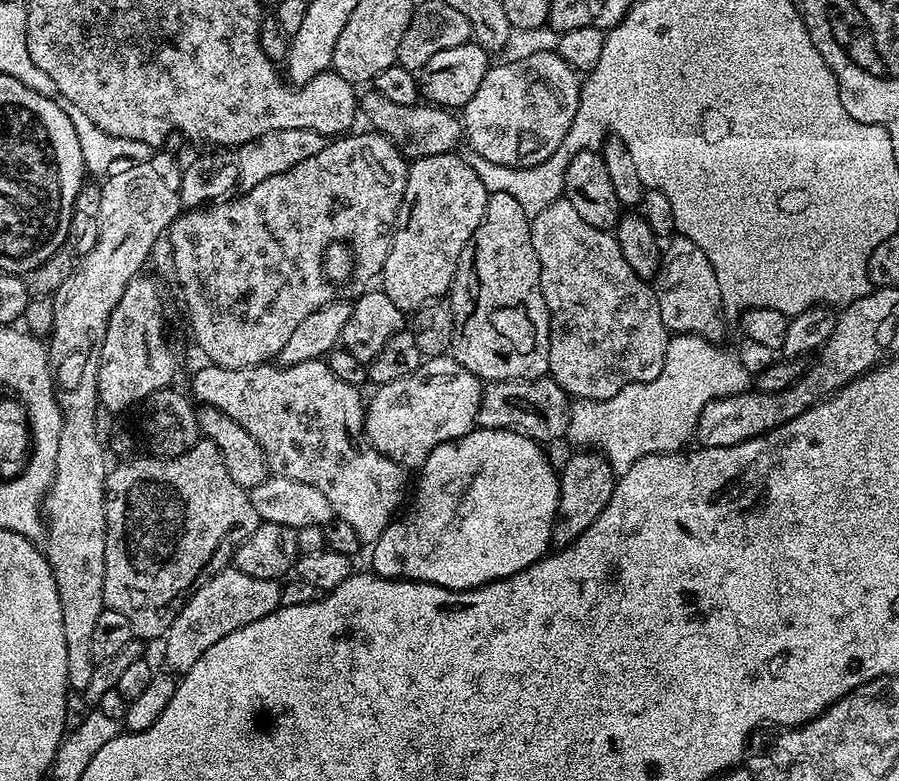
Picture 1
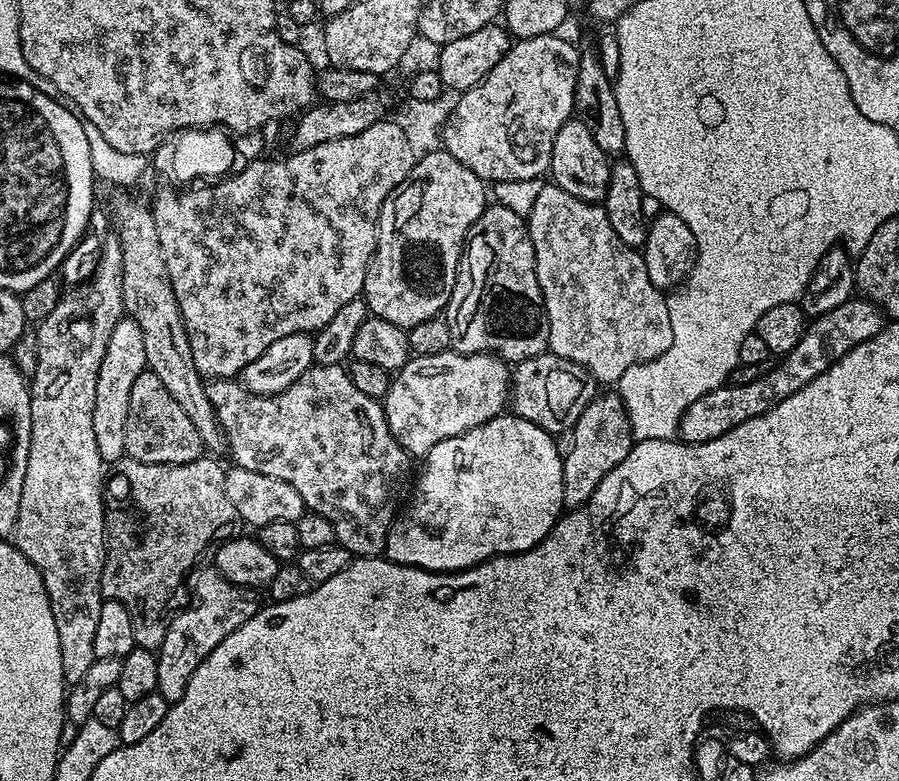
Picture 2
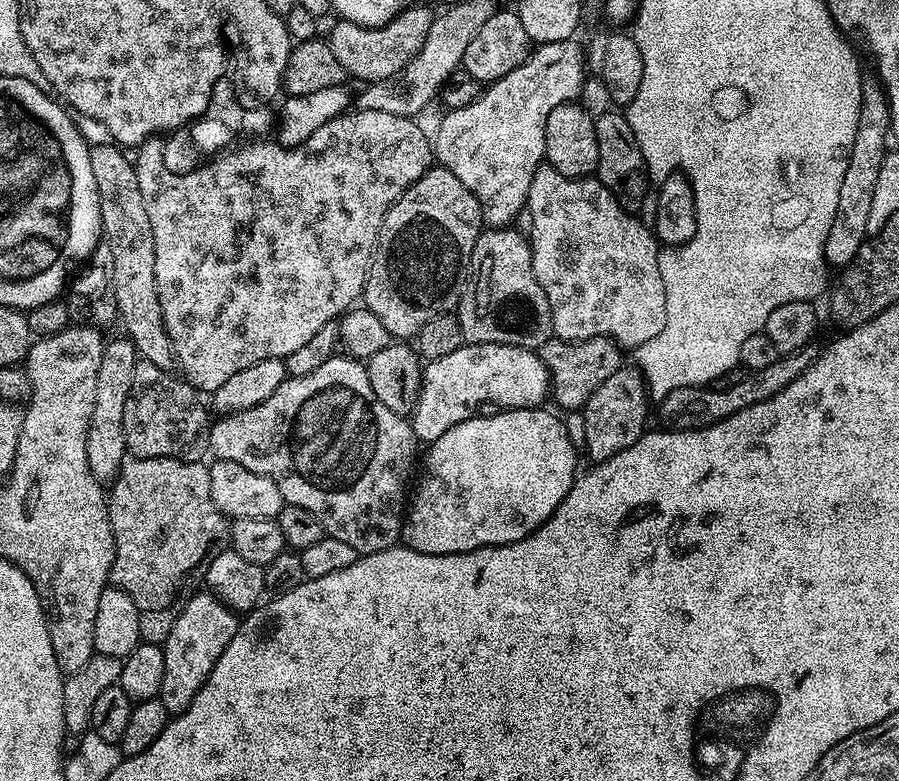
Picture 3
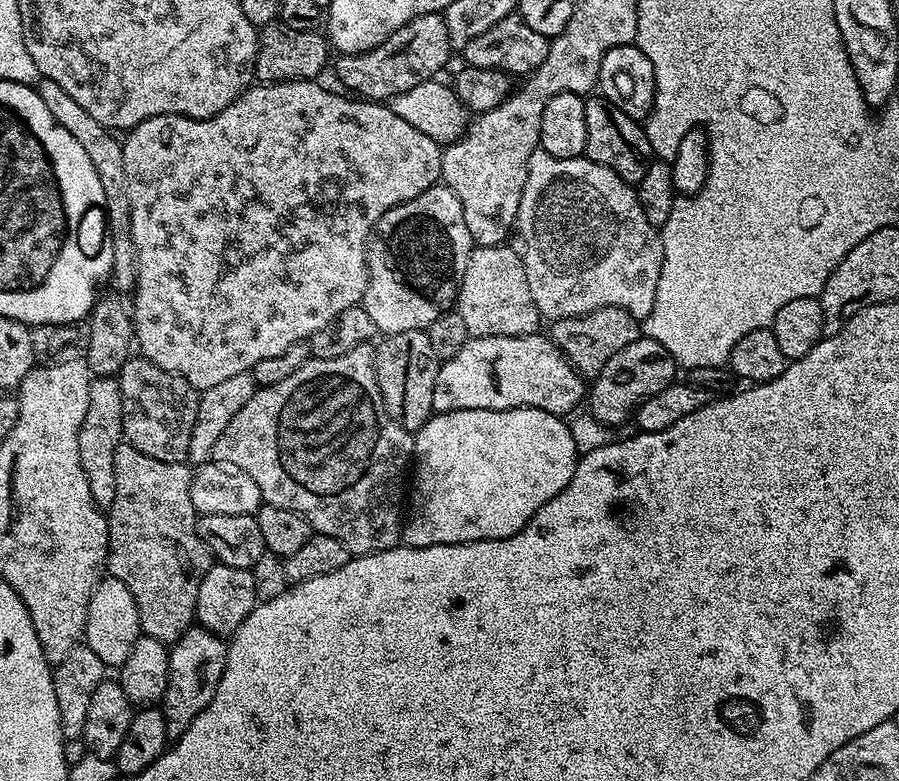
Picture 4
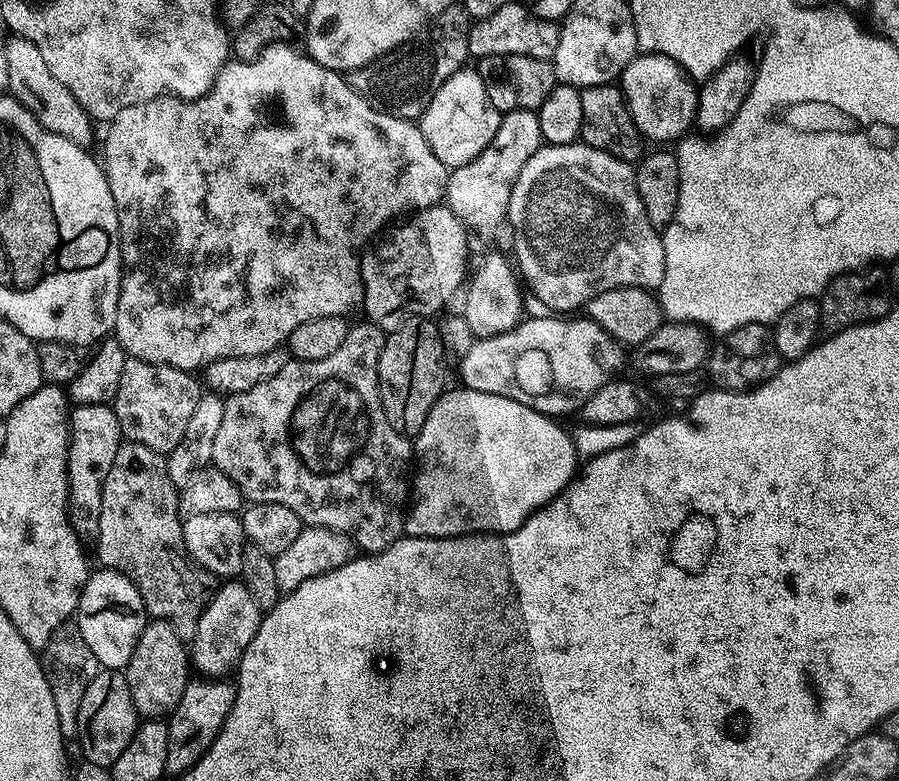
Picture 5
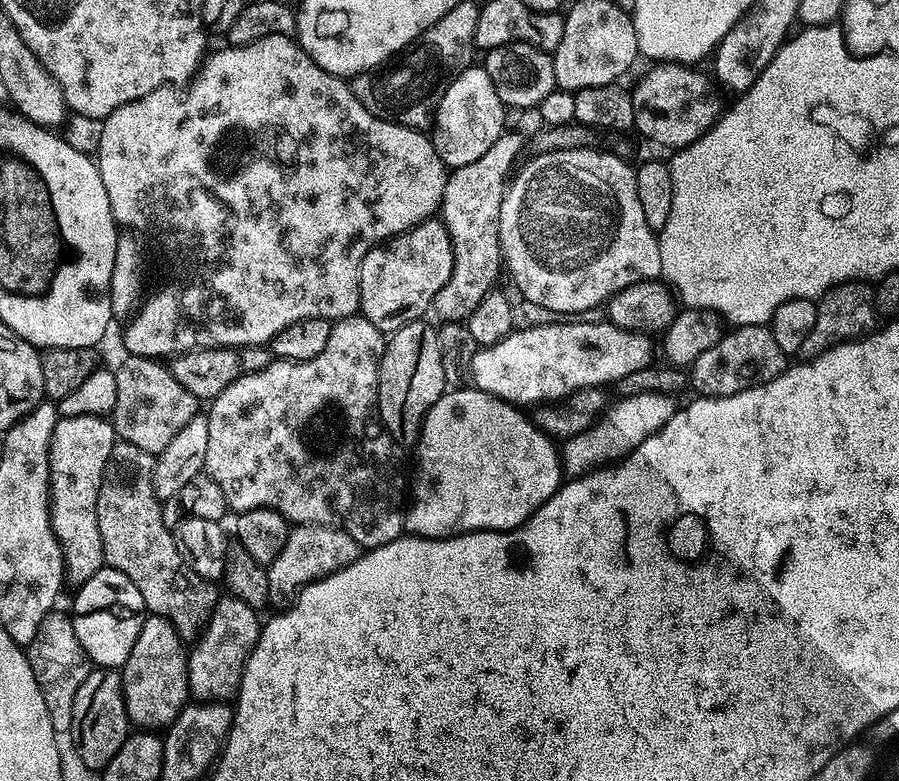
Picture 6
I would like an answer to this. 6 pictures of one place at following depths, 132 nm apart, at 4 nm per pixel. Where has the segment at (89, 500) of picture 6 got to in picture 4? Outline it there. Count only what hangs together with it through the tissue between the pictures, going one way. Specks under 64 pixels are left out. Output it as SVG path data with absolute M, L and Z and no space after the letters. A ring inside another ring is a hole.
M97 376L90 382L90 406L86 406L86 418L82 422L82 430L78 430L78 458L82 462L82 470L86 470L86 482L90 482L90 498L94 498L102 510L111 508L114 502L114 450L118 450L123 440L119 379L116 376Z

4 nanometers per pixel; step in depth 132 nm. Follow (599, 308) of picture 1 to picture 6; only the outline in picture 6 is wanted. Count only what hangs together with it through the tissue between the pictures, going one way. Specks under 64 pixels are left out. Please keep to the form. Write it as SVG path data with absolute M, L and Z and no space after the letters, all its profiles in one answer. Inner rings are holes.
M599 147L562 150L535 155L521 170L520 176L511 179L510 187L505 191L502 210L500 211L500 255L503 267L512 275L516 288L532 304L545 308L548 312L576 312L572 314L588 314L591 308L607 305L616 292L643 280L654 280L662 270L662 254L657 233L646 220L638 194L635 167L627 164L620 156L612 152L599 152Z

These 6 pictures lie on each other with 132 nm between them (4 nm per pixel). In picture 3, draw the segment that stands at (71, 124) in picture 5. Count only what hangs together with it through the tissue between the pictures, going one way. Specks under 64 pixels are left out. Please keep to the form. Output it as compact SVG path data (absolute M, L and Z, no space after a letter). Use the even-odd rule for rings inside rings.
M93 143L88 150L90 170L94 170L94 182L98 190L100 203L100 222L102 240L109 244L114 254L114 274L116 311L119 323L124 323L127 339L136 347L140 360L148 360L159 368L171 369L174 364L172 343L166 334L162 322L162 306L158 302L158 286L154 278L154 234L150 230L150 218L146 214L146 205L142 203L142 190L138 190L136 166L131 159L124 157L125 149L115 143Z

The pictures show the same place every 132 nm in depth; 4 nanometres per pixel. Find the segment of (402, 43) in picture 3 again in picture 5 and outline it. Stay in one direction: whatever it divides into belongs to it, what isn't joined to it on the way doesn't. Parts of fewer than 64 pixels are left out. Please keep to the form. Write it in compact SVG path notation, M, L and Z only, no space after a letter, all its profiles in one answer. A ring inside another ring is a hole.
M459 3L442 10L423 32L392 48L366 66L347 73L350 87L372 108L403 120L419 118L431 96L452 74L463 69L469 59L468 29L470 17Z

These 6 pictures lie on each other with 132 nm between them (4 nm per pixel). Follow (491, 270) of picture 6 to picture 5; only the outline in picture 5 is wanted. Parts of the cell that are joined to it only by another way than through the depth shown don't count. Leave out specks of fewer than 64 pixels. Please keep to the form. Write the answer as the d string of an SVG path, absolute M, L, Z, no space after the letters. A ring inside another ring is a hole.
M521 110L503 113L501 125L498 126L498 132L493 141L472 161L449 171L446 206L465 226L503 225L508 215L514 182L522 174L522 166L526 166L528 159L541 146L540 127L535 111Z

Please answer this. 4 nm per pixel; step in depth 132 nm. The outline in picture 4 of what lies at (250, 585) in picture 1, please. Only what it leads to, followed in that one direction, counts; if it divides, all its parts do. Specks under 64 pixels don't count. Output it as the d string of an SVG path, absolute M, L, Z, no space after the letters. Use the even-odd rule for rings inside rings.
M199 626L188 628L171 645L168 653L170 662L170 678L166 686L166 694L162 701L162 711L166 718L166 734L169 741L174 742L206 710L210 698L214 698L218 682L226 670L226 658L228 657L228 645L225 637L216 636L210 630Z

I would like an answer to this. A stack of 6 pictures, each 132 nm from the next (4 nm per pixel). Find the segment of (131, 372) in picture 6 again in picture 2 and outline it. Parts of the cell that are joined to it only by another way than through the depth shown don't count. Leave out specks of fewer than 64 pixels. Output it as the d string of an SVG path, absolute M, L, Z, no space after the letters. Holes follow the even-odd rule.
M147 370L134 378L124 433L124 451L129 460L137 460L143 464L185 464L201 459L202 456L198 430L194 430L194 425L190 418L186 418L182 406L174 402L170 390L162 386L158 374Z

